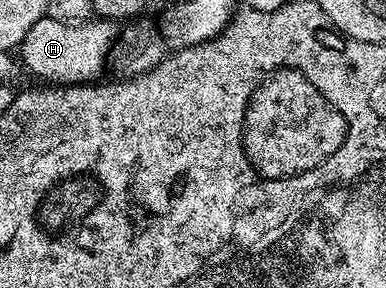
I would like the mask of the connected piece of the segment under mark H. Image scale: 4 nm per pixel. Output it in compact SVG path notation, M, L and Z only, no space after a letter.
M43 16L23 38L20 60L29 75L31 72L42 79L39 81L49 82L54 86L90 82L104 68L119 35L119 25L113 20L91 18L84 24L65 24Z

